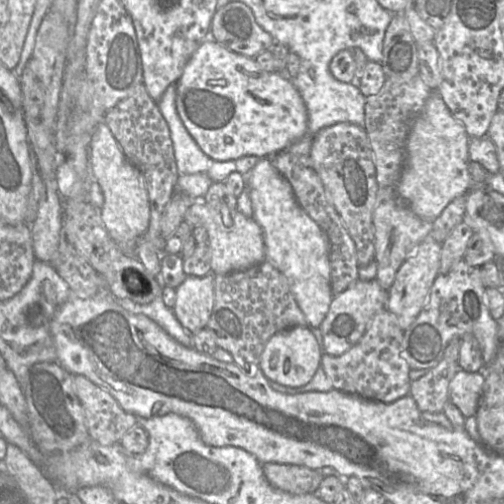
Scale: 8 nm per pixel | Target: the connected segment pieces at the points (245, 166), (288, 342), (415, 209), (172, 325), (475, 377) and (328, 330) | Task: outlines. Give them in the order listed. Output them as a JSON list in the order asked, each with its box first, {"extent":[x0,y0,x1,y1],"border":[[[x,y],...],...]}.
[{"extent":[158,83,260,201],"border":[[[176,83],[167,87],[158,101],[158,107],[170,130],[175,161],[179,172],[176,191],[185,193],[194,201],[204,199],[206,192],[213,182],[225,182],[232,172],[239,172],[244,176],[248,175],[255,164],[260,160],[260,158],[256,156],[244,156],[236,160],[225,162],[219,162],[209,158],[190,136],[177,113]]]},{"extent":[259,326,322,387],"border":[[[295,326],[275,333],[266,343],[259,367],[271,381],[289,387],[307,384],[321,365],[322,352],[309,326]]]},{"extent":[397,91,472,222],"border":[[[433,91],[411,124],[397,185],[399,198],[419,218],[433,222],[453,199],[472,188],[468,143],[464,126],[453,117],[440,94]]]},{"extent":[116,295,193,347],"border":[[[157,295],[152,302],[146,305],[134,303],[129,299],[116,299],[116,302],[130,313],[146,315],[176,341],[186,347],[193,347],[192,334],[181,325],[173,309],[165,305],[162,295]]]},{"extent":[449,369,485,417],"border":[[[459,369],[449,384],[449,400],[456,405],[465,417],[476,415],[485,372],[467,372]]]},{"extent":[319,280,387,356],"border":[[[356,280],[351,286],[338,295],[334,295],[328,313],[319,326],[324,353],[339,356],[354,346],[365,333],[373,316],[387,308],[387,291],[374,280]]]}]

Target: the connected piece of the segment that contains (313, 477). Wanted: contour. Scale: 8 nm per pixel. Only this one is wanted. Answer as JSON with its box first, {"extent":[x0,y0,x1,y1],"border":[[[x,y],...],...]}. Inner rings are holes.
{"extent":[262,462,324,495],"border":[[[268,462],[262,467],[270,485],[295,495],[316,494],[324,478],[319,470],[303,465]]]}

